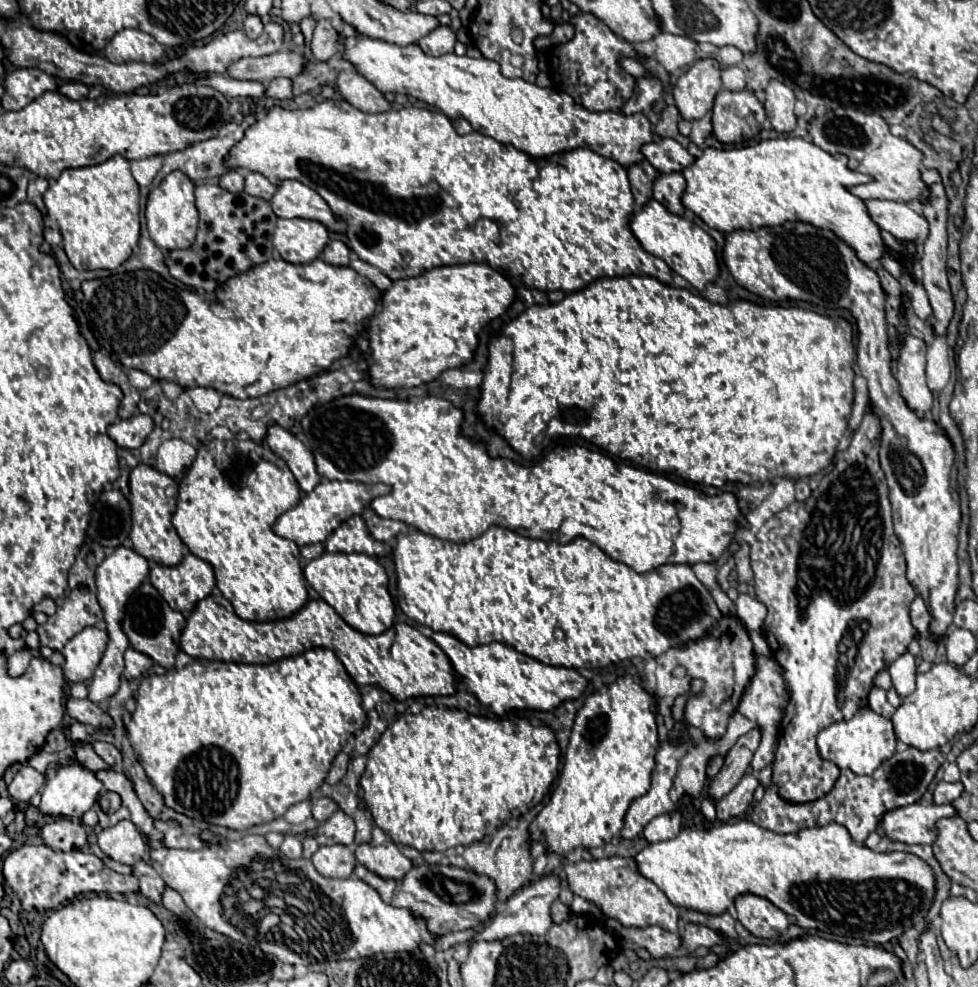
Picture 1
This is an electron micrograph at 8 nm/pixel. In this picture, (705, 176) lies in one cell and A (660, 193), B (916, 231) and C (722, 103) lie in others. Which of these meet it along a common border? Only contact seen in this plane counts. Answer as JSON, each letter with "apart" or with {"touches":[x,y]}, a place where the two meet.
{"A":{"touches":[684,192]},"B":{"touches":[871,217]},"C":{"touches":[740,144]}}

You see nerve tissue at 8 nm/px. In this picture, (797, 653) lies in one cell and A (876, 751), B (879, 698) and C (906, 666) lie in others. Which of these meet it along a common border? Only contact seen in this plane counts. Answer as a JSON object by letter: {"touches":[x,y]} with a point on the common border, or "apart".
{"A":{"touches":[827,727]},"B":{"touches":[868,696]},"C":{"touches":[896,659]}}

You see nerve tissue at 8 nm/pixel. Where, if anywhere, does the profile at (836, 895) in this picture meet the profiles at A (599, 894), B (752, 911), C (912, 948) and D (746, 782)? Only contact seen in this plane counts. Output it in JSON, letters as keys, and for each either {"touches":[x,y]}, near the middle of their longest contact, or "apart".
{"A":{"touches":[655,884]},"B":{"touches":[762,897]},"C":{"touches":[907,929]},"D":{"touches":[729,819]}}

